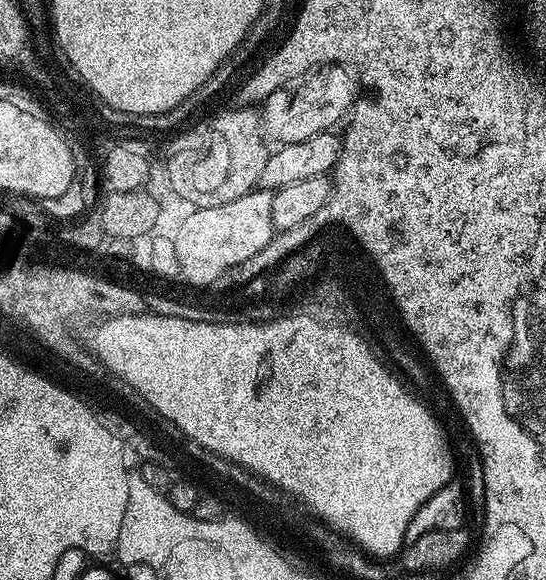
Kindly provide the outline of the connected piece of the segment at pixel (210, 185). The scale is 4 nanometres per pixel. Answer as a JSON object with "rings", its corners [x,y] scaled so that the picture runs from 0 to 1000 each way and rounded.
{"rings":[[[463,186],[421,188],[372,205],[363,217],[328,233],[310,252],[310,274],[302,279],[310,321],[335,347],[348,348],[348,357],[370,362],[394,359],[401,352],[423,352],[423,345],[438,345],[438,338],[458,334],[482,303],[482,283],[489,283],[496,259],[482,243],[478,198]]]}

